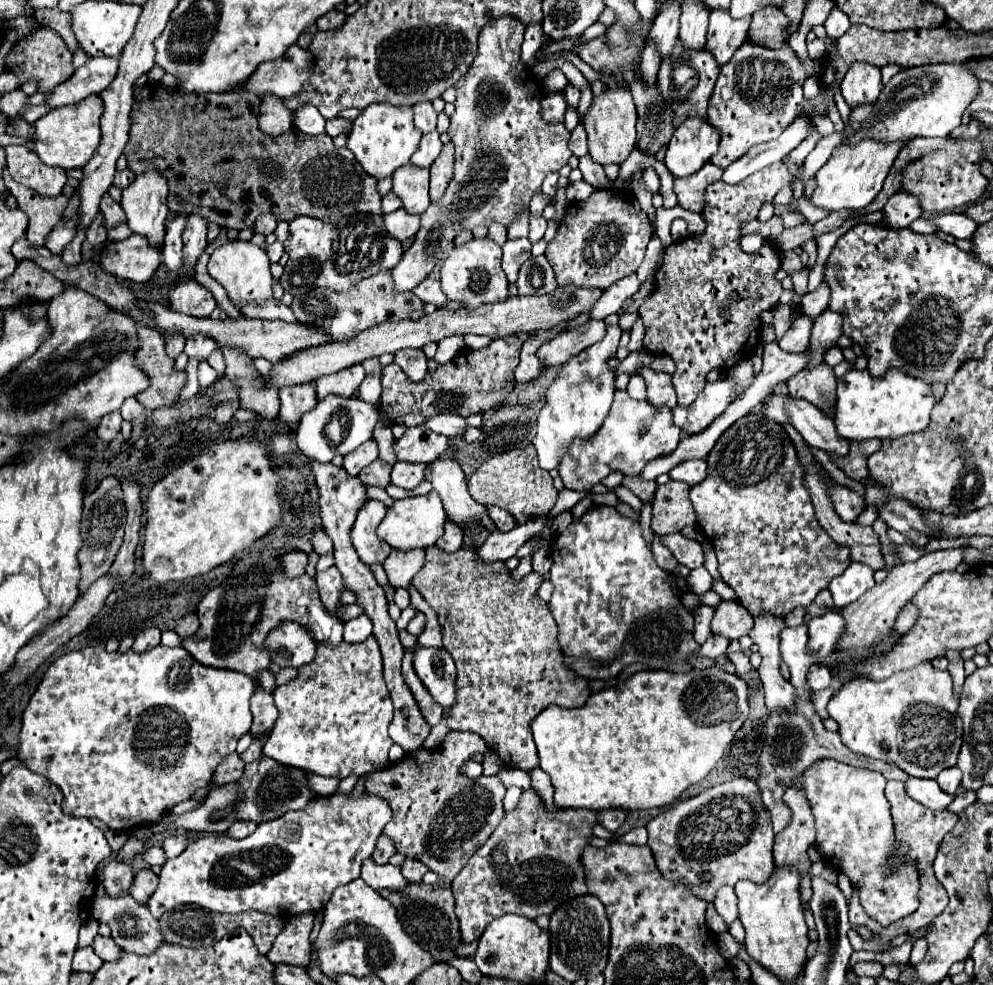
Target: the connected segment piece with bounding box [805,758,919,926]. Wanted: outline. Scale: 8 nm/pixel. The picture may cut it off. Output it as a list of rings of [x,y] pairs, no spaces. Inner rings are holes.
[[[829,758],[817,760],[805,772],[805,794],[813,806],[817,844],[823,850],[823,858],[859,886],[861,906],[881,926],[889,926],[891,922],[905,918],[919,906],[917,870],[911,864],[903,864],[889,874],[889,860],[899,856],[899,852],[893,836],[889,802],[883,792],[885,784],[887,780],[879,772],[857,770]]]

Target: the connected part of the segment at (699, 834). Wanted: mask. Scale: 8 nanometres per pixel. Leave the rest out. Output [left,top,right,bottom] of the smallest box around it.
[647,778,775,902]

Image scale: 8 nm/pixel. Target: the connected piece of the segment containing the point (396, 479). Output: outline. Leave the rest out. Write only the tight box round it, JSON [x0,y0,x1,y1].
[391,462,427,490]

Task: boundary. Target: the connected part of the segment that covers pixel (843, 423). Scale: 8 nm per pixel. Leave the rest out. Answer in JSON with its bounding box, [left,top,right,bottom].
[835,370,935,440]

